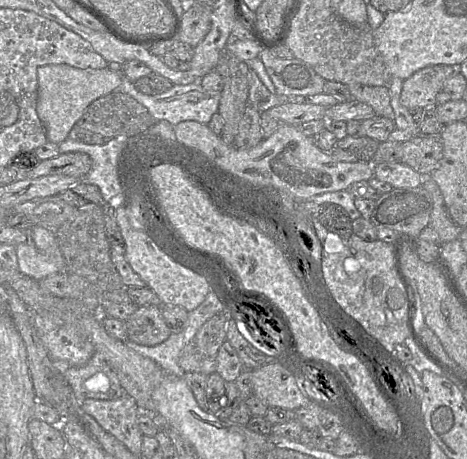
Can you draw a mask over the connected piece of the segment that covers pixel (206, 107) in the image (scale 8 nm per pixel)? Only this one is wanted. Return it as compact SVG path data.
M124 74L120 91L130 95L141 103L155 121L166 120L173 126L183 121L196 121L207 125L211 117L218 112L221 99L221 92L208 92L203 89L199 81L185 85L173 85L161 94L146 95L138 91L134 86L134 82L126 78Z

